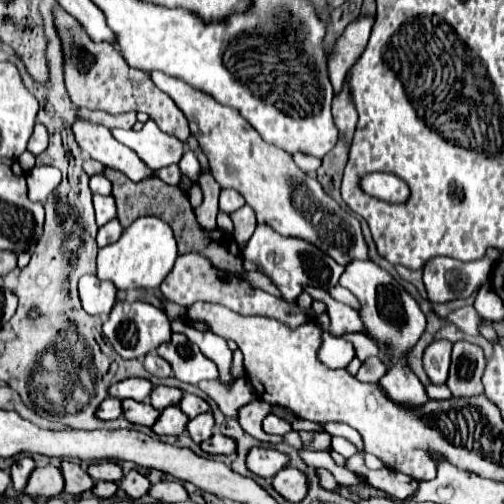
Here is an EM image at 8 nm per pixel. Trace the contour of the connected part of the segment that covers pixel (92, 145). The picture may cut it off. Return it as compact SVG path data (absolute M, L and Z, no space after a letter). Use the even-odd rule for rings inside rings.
M77 121L73 125L75 139L79 147L95 161L103 163L105 167L123 171L131 181L143 181L153 175L153 171L137 157L133 149L127 149L115 137L111 131L103 125L93 125L87 121Z

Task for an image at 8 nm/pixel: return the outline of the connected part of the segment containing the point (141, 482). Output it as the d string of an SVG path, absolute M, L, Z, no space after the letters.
M131 469L131 471L123 477L123 481L121 481L121 489L123 489L131 499L139 499L139 497L143 497L143 495L149 493L151 483L149 483L149 479L147 479L145 475L141 475L139 471Z

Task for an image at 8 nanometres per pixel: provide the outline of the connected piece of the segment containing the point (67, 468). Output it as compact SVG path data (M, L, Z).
M63 461L61 471L65 477L65 491L75 495L75 497L93 489L93 485L95 485L95 481L73 461Z

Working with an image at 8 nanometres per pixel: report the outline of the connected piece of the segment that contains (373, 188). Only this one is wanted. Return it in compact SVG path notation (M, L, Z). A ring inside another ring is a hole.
M367 173L359 179L359 187L367 195L379 197L387 203L405 203L405 199L409 199L409 187L391 173Z

